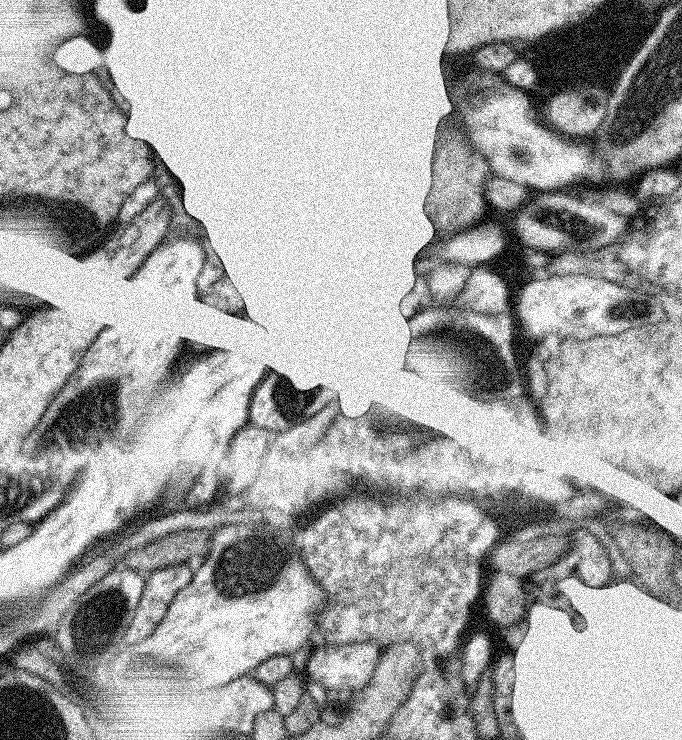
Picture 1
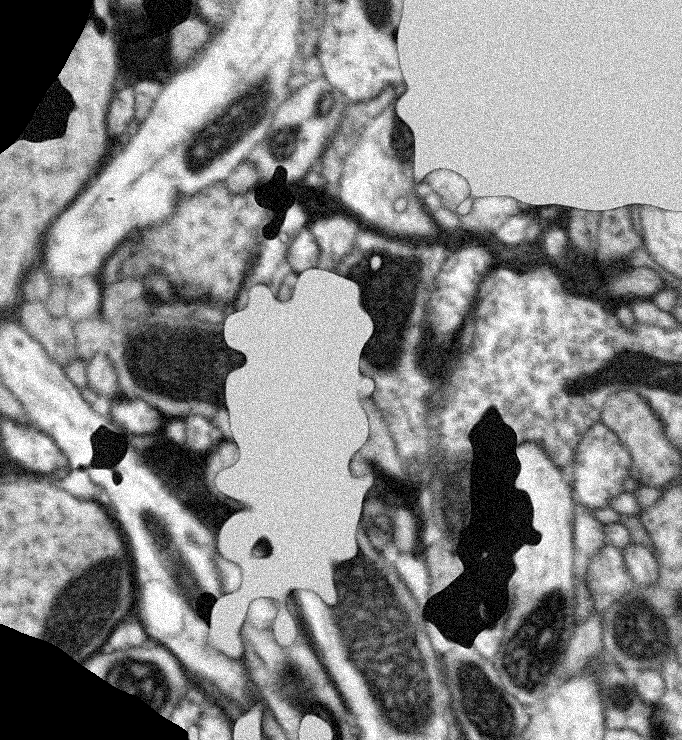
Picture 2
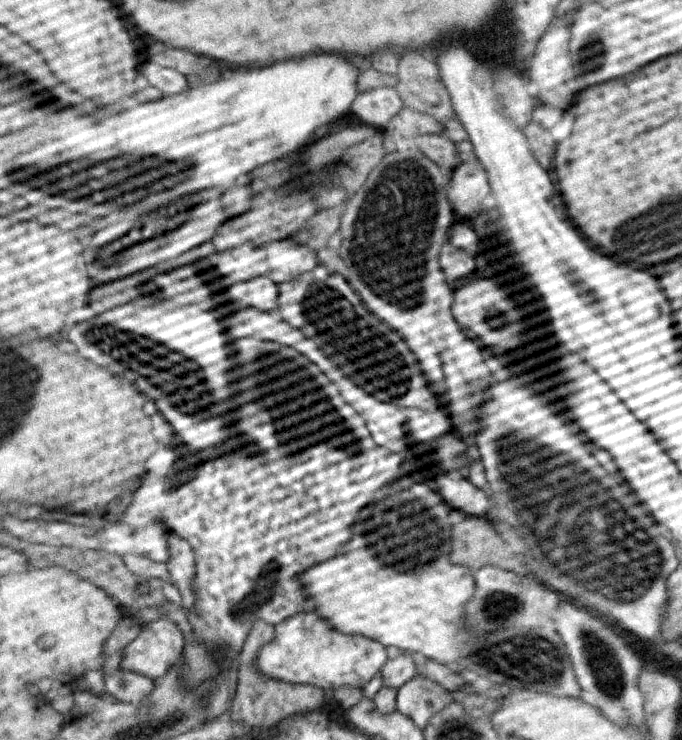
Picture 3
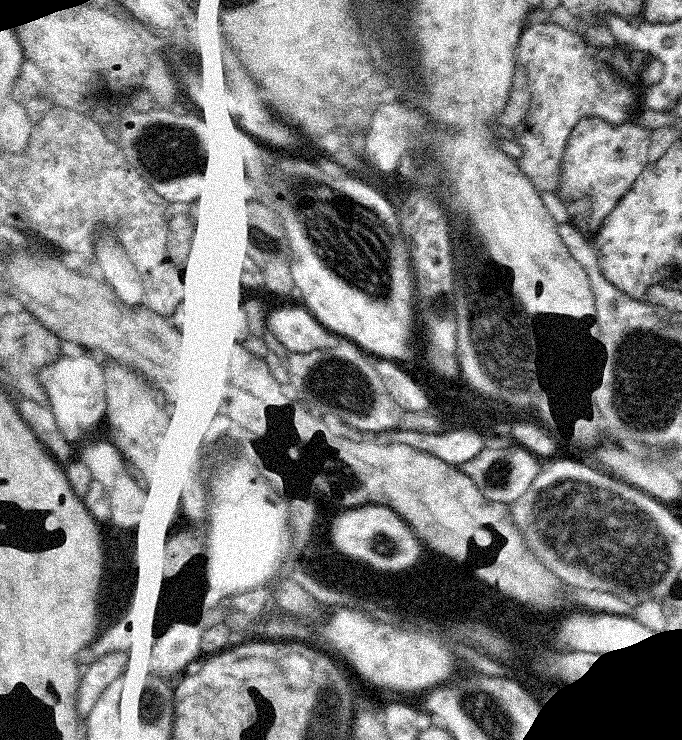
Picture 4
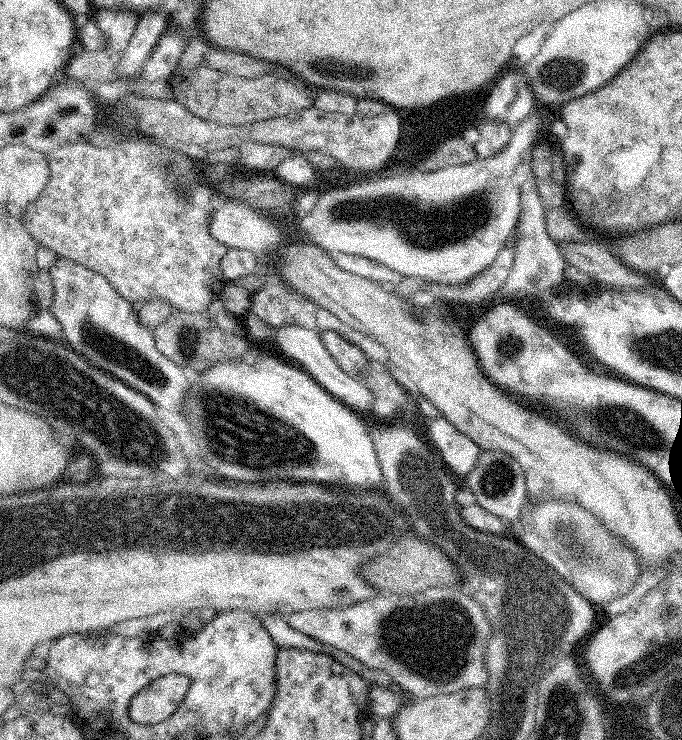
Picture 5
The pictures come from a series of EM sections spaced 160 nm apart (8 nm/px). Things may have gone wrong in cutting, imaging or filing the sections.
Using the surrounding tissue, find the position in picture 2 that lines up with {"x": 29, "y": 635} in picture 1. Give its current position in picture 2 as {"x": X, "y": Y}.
{"x": 444, "y": 734}

